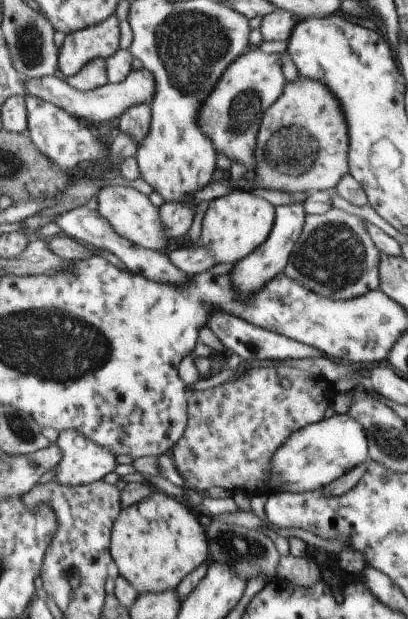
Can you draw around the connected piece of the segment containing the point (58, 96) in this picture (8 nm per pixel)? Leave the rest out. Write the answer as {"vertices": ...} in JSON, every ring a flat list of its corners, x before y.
{"vertices":[[142,68,139,71,131,71,126,81,122,83,109,83,104,87,93,89,92,91,79,91,73,85,69,85,67,81,59,79,59,77,24,77,25,85,29,96,41,98,47,102,53,103,69,114,81,117,92,124,96,124,108,119,119,118,127,109,139,105,139,103,149,103,155,99,155,91,157,91,157,81,155,75,149,69]]}

